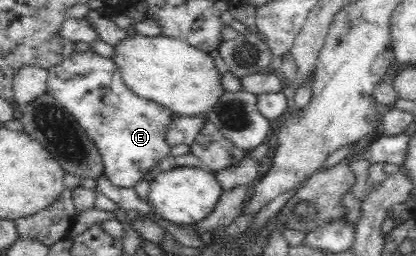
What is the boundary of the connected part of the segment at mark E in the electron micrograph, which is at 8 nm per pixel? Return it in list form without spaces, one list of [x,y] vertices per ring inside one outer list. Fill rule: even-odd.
[[[92,50],[84,53],[74,52],[63,63],[48,69],[47,73],[47,95],[54,97],[96,144],[104,164],[104,173],[114,187],[134,188],[147,171],[155,169],[162,159],[171,156],[165,136],[170,123],[174,121],[172,120],[174,113],[159,103],[132,94],[124,84],[122,72],[118,71],[114,60],[101,57]]]

